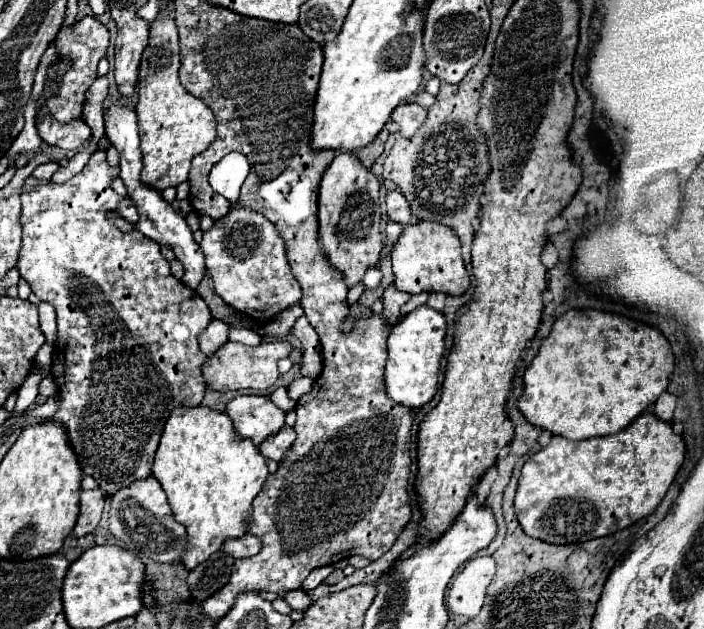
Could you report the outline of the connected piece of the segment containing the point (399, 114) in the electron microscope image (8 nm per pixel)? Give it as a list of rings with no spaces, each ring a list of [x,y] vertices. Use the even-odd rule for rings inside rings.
[[[402,104],[392,112],[392,122],[406,138],[410,138],[424,124],[424,120],[426,120],[426,108],[418,104]]]

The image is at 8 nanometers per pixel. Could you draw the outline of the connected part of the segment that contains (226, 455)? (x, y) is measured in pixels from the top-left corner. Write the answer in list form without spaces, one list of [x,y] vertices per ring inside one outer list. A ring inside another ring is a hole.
[[[178,406],[162,432],[152,474],[168,494],[174,518],[186,526],[188,546],[180,560],[194,570],[218,552],[224,540],[248,532],[252,500],[262,490],[268,468],[252,440],[240,440],[234,434],[232,420],[224,412],[206,406]]]

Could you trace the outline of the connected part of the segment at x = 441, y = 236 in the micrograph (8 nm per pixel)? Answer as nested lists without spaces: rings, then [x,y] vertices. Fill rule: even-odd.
[[[418,222],[404,230],[392,248],[392,270],[396,288],[408,294],[442,292],[450,296],[462,296],[470,288],[470,278],[464,270],[458,236],[448,226],[434,222]]]

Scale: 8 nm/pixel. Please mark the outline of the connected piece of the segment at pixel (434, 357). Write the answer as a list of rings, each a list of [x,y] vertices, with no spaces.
[[[420,306],[404,316],[388,336],[388,362],[386,362],[386,394],[396,404],[406,408],[420,408],[428,404],[438,390],[438,370],[444,354],[446,320],[430,306]]]

